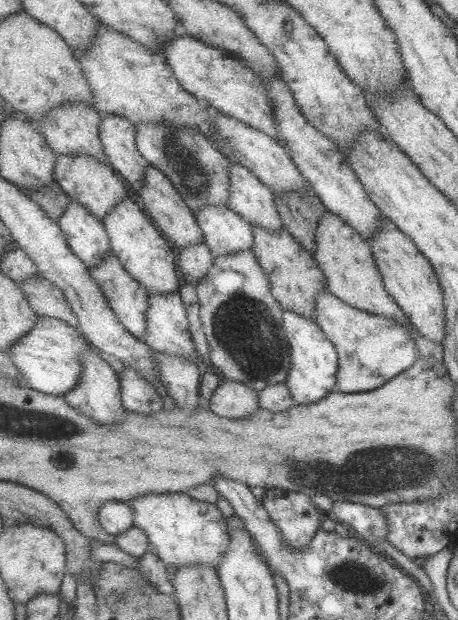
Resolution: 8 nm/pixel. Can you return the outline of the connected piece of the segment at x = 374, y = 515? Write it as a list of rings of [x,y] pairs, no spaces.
[[[347,501],[334,502],[332,516],[344,525],[352,525],[356,535],[376,548],[382,547],[378,541],[390,539],[390,519],[385,510],[364,503]]]

